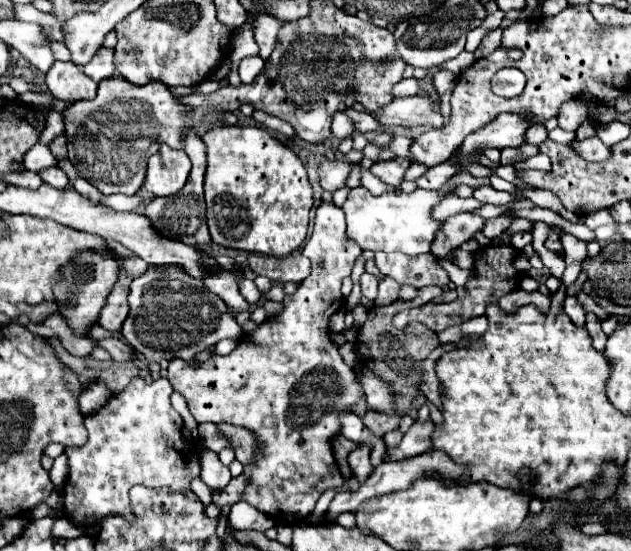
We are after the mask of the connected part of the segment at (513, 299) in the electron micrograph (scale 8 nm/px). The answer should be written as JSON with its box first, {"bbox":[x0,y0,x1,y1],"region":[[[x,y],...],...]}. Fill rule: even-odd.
{"bbox":[499,290,551,312],"region":[[[513,290],[507,296],[499,300],[499,308],[505,312],[515,312],[521,306],[535,304],[541,312],[549,312],[551,296],[543,296],[541,292],[525,292],[525,290]]]}

